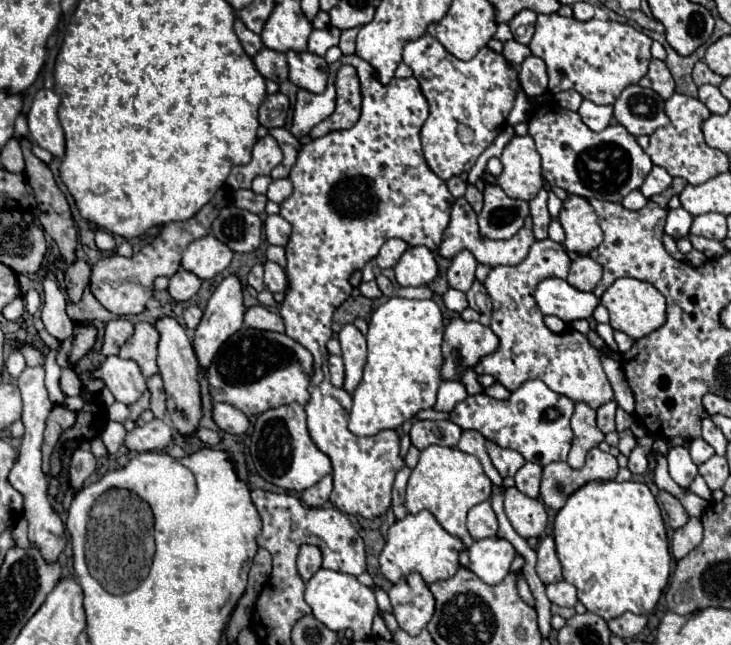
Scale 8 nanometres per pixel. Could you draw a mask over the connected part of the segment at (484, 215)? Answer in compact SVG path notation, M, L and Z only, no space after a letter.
M486 185L484 209L478 215L480 235L484 239L510 239L522 229L526 215L526 201L510 199L498 185Z

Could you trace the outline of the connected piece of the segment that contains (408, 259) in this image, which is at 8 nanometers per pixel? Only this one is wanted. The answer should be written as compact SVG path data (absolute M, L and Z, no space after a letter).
M408 247L394 271L402 287L420 287L438 275L438 263L428 247Z

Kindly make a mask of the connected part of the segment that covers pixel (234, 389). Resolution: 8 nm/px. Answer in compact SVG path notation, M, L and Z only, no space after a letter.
M242 327L216 353L208 369L208 389L212 401L230 403L246 415L260 415L268 409L310 399L308 383L312 379L312 355L294 339L282 333L266 333Z

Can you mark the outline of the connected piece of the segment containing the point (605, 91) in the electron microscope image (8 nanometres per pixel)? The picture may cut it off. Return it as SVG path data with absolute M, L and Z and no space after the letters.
M558 13L538 15L536 33L530 41L530 51L540 57L548 69L548 91L552 95L574 89L584 99L596 105L614 105L618 95L648 73L652 39L630 25L616 21L576 21L574 17L562 17Z

